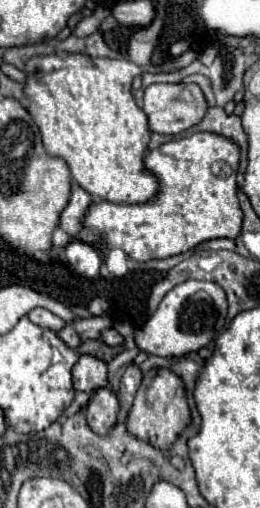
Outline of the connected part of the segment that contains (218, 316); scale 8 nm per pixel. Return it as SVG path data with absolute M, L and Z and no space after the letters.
M184 281L176 285L160 303L158 311L136 331L136 345L160 357L182 357L190 351L198 351L210 343L226 323L226 295L222 287L212 281Z

